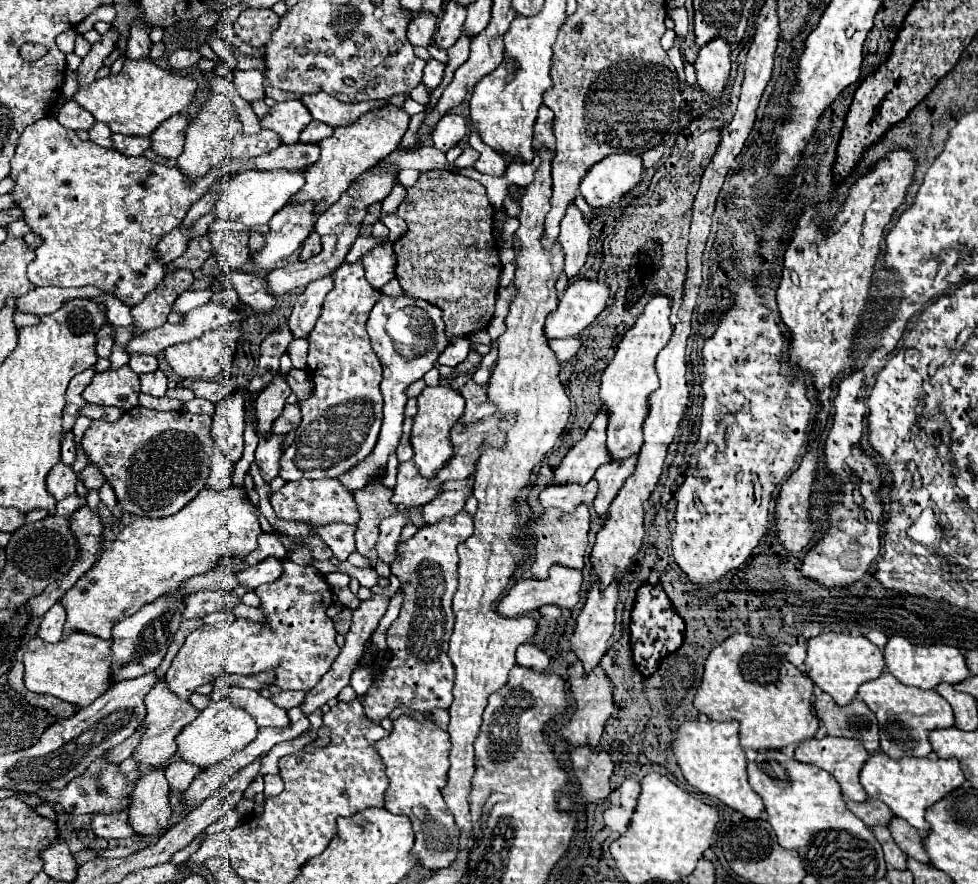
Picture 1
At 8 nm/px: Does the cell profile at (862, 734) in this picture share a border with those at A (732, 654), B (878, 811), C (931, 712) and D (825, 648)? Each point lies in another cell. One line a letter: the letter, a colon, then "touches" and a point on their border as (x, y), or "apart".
A: touches (815, 714)
B: apart
C: touches (875, 717)
D: touches (835, 701)

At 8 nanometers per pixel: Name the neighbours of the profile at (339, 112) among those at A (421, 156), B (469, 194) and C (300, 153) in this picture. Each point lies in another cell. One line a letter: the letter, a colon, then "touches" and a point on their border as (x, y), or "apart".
A: apart
B: apart
C: apart

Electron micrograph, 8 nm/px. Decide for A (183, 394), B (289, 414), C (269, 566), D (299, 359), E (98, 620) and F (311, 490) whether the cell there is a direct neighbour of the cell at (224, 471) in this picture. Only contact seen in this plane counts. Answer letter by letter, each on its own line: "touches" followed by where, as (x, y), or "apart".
A: apart
B: apart
C: apart
D: apart
E: touches (217, 490)
F: apart

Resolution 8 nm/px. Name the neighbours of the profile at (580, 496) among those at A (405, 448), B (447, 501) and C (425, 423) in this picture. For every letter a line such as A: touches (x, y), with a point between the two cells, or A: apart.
A: apart
B: apart
C: apart

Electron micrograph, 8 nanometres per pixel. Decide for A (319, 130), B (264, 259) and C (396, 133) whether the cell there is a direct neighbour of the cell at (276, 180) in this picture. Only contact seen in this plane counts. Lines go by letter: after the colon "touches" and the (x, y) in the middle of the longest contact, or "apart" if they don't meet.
A: apart
B: touches (277, 211)
C: touches (302, 187)

